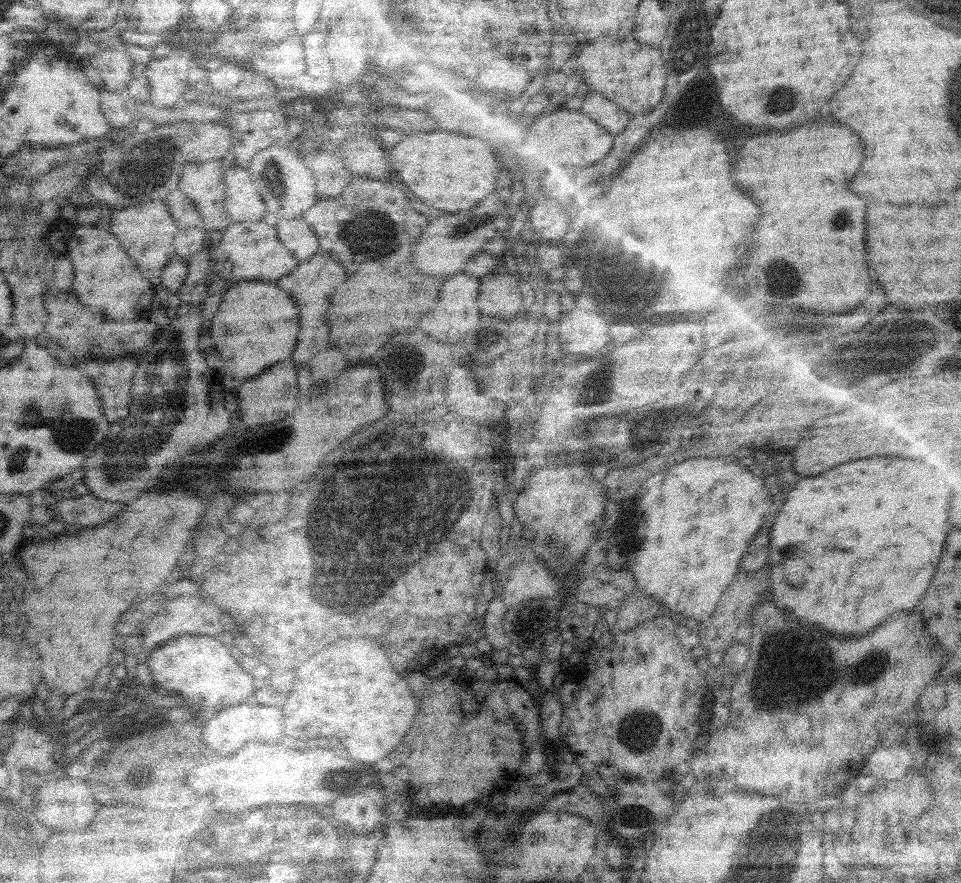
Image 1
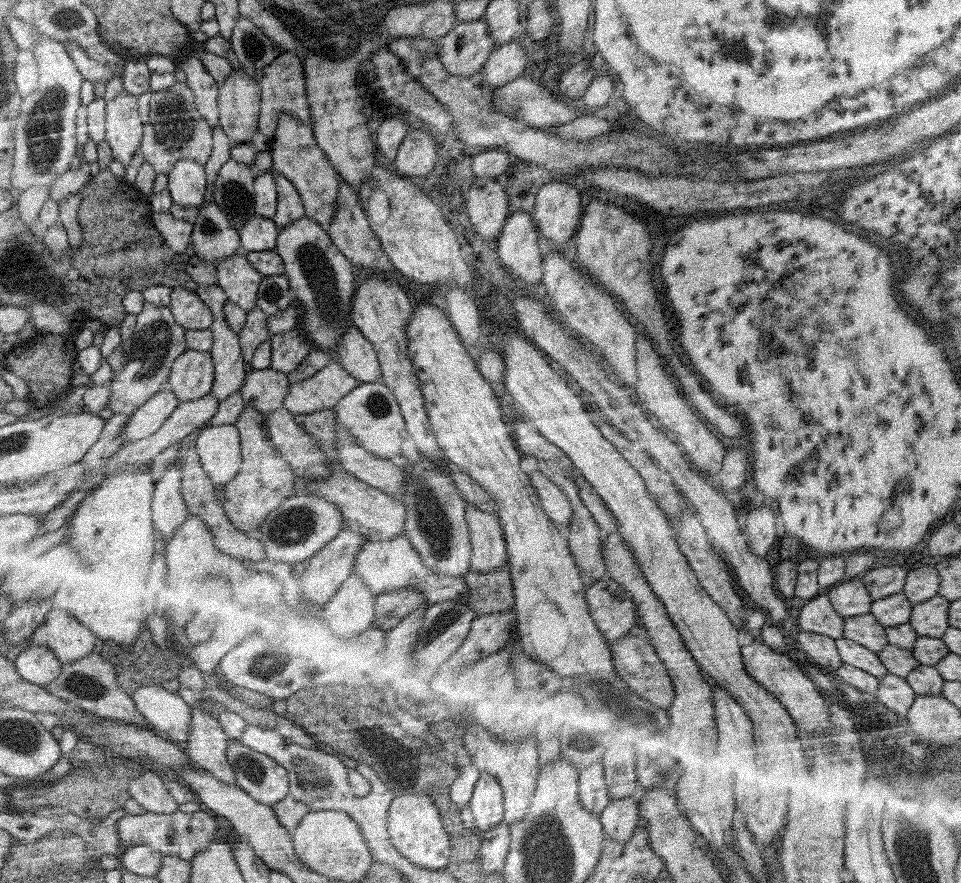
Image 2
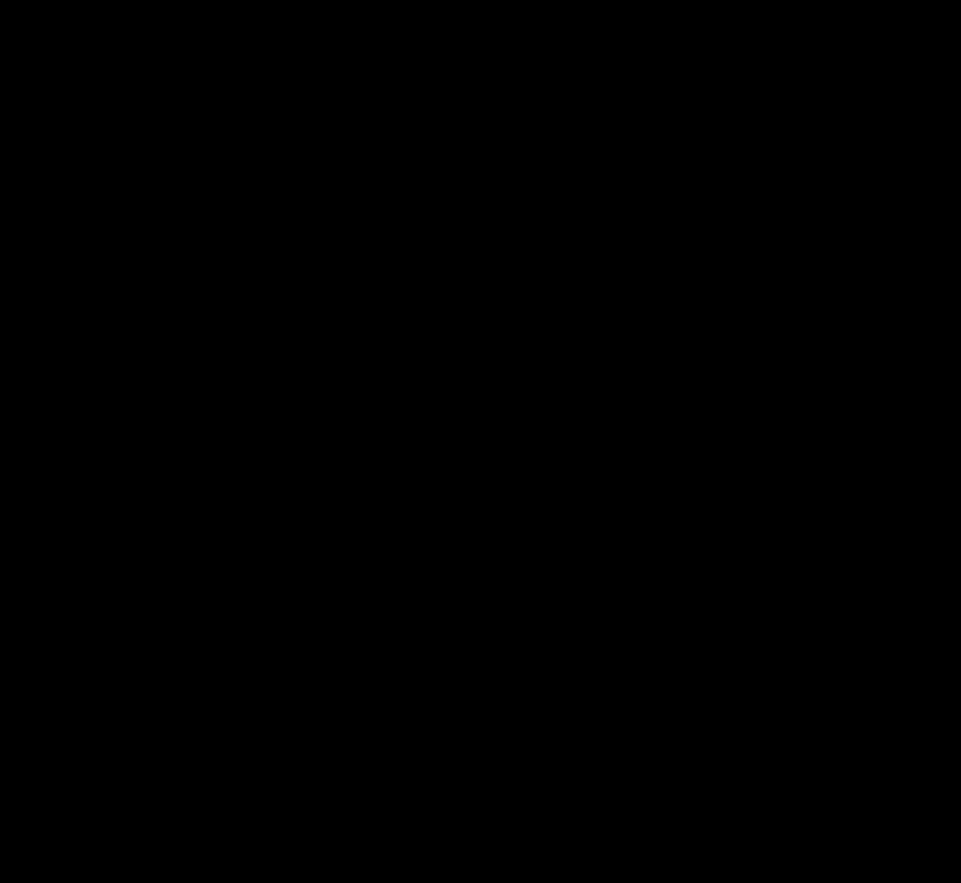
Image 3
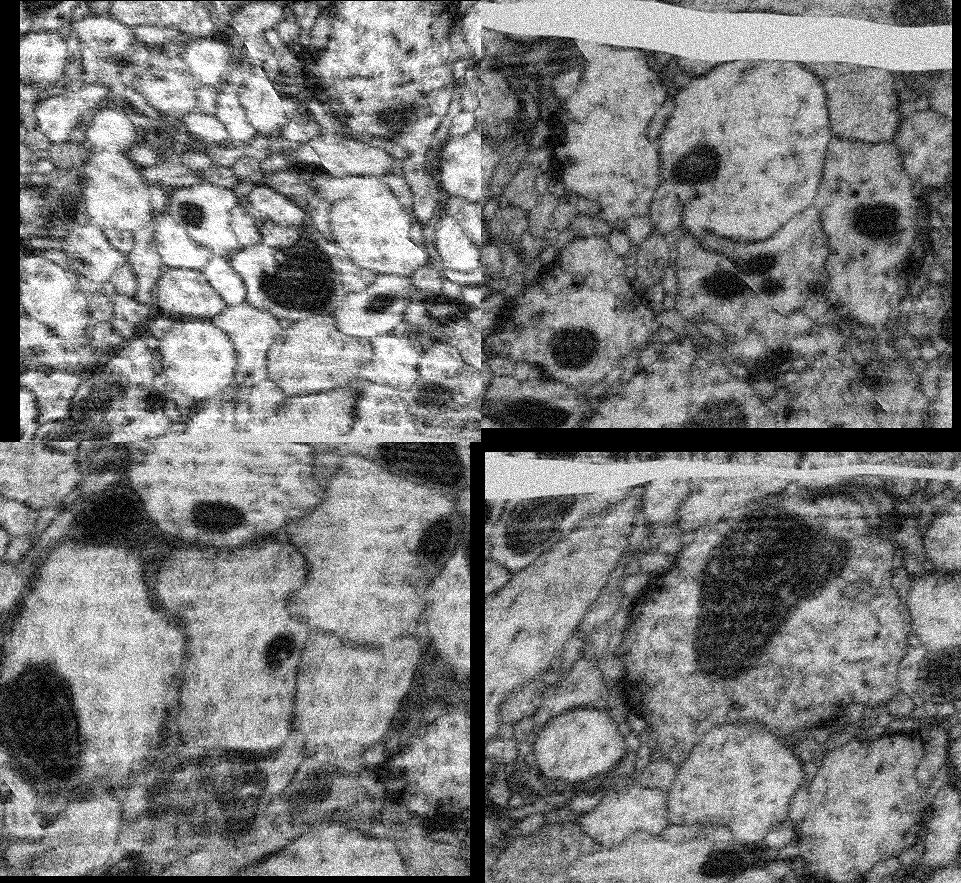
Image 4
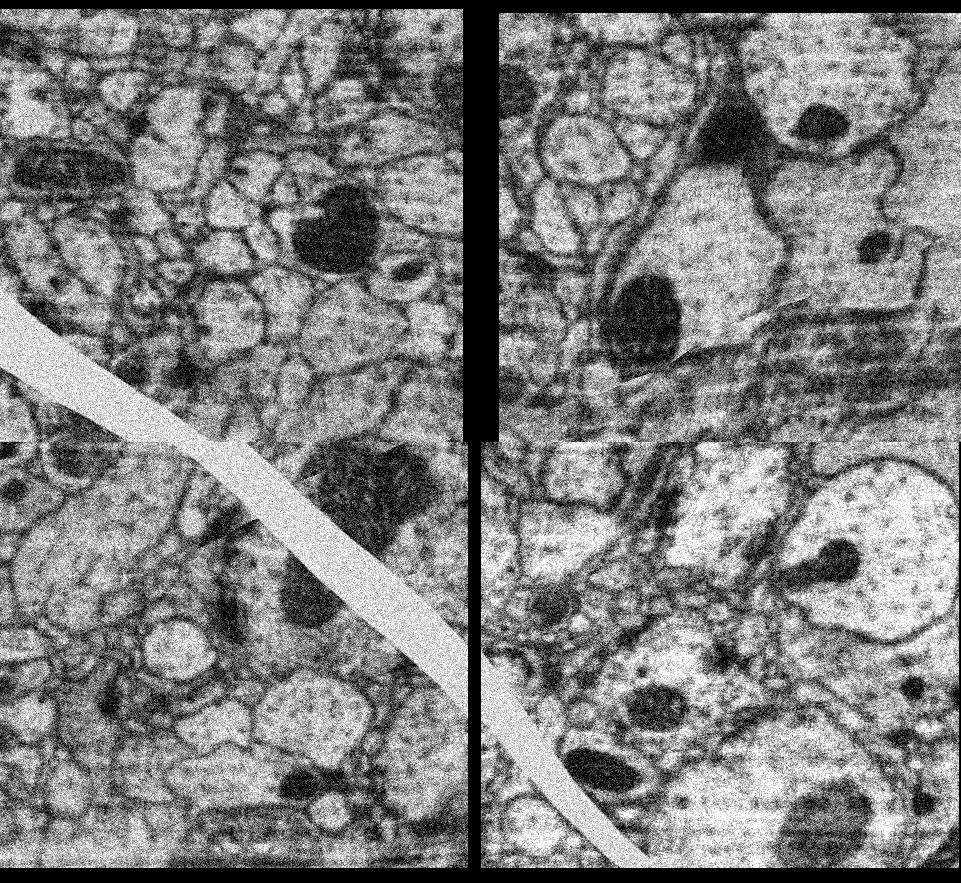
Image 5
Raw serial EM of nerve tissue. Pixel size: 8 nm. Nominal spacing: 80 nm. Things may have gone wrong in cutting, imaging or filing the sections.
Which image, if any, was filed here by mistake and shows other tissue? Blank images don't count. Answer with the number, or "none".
2

